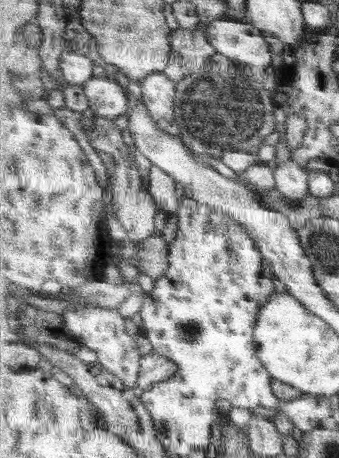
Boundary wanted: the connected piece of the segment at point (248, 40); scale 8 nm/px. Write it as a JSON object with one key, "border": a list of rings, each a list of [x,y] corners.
{"border":[[[224,17],[209,23],[205,32],[218,54],[244,63],[248,67],[246,75],[263,83],[265,71],[274,61],[274,53],[261,28],[248,19],[234,20]]]}

